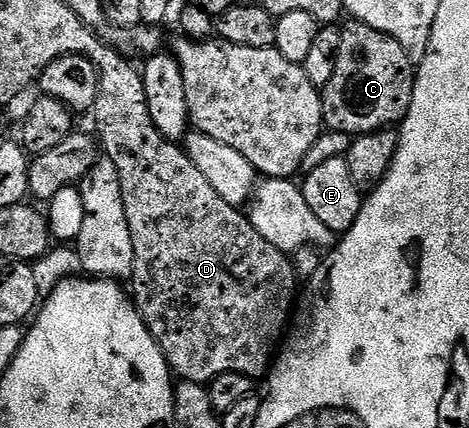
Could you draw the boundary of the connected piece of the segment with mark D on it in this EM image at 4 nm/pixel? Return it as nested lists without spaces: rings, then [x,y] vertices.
[[[71,17],[69,23],[71,24],[70,52],[92,61],[99,72],[99,94],[93,110],[96,129],[94,129],[94,132],[97,134],[97,140],[105,157],[112,160],[114,166],[117,167],[117,176],[120,179],[125,218],[128,219],[129,234],[132,236],[133,255],[135,256],[135,270],[129,280],[129,289],[133,294],[133,300],[135,306],[139,309],[139,314],[149,327],[153,339],[161,347],[165,359],[171,364],[172,374],[176,378],[192,381],[198,385],[207,385],[213,379],[217,379],[217,375],[229,375],[230,373],[249,375],[256,379],[262,378],[262,373],[264,372],[264,376],[272,368],[281,348],[281,342],[288,332],[289,322],[293,317],[293,306],[297,301],[297,289],[295,293],[297,278],[295,268],[291,266],[291,257],[286,253],[277,251],[277,247],[273,247],[273,243],[268,243],[262,237],[261,231],[257,231],[257,227],[253,227],[250,216],[242,208],[225,203],[225,199],[221,199],[221,195],[217,195],[217,190],[209,183],[209,179],[205,179],[205,175],[201,175],[197,163],[193,163],[193,159],[189,159],[187,150],[182,144],[165,139],[161,135],[161,131],[157,131],[157,127],[153,123],[153,115],[149,115],[149,103],[145,99],[145,83],[143,82],[142,72],[136,66],[134,69],[123,58],[126,56],[120,50],[104,40],[94,29],[89,28],[84,21]]]

